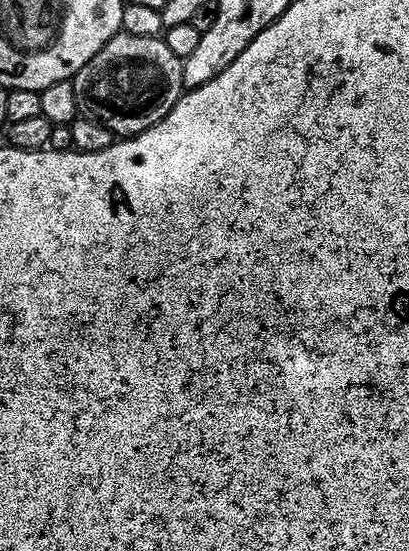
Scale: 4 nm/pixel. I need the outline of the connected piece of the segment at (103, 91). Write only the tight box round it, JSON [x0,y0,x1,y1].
[71,34,183,138]

